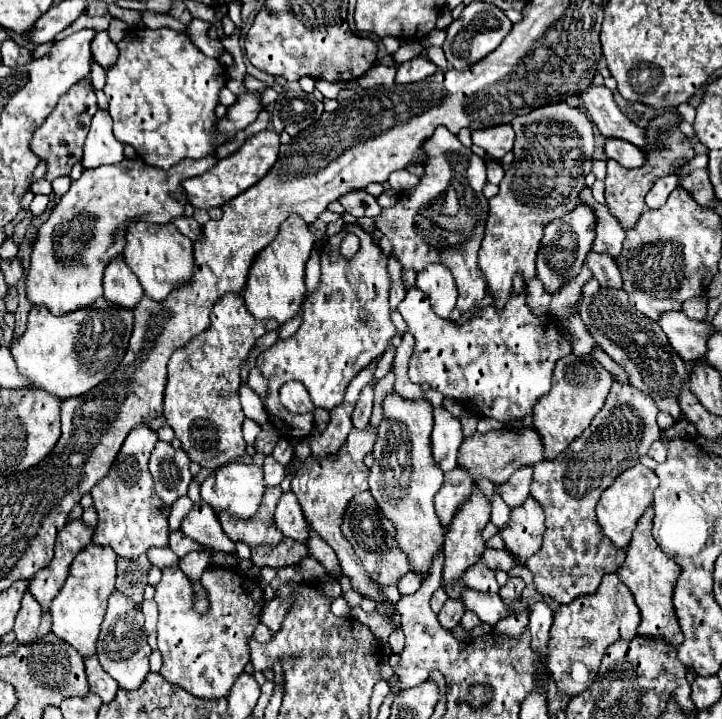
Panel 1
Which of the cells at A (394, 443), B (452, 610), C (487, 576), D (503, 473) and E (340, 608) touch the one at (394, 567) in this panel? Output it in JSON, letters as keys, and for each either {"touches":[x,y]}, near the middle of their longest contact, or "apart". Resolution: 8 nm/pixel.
{"A":{"touches":[394,529]},"B":"apart","C":"apart","D":"apart","E":"apart"}

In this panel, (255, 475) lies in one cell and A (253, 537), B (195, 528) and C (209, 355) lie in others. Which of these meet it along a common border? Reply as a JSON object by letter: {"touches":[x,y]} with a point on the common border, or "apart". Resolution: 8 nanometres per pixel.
{"A":{"touches":[250,516]},"B":{"touches":[209,506]},"C":{"touches":[224,464]}}

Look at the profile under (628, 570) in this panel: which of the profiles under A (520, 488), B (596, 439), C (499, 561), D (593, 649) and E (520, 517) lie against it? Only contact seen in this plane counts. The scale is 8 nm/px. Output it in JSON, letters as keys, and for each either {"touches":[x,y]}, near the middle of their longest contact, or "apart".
{"A":"apart","B":{"touches":[623,561]},"C":"apart","D":{"touches":[634,600]},"E":"apart"}

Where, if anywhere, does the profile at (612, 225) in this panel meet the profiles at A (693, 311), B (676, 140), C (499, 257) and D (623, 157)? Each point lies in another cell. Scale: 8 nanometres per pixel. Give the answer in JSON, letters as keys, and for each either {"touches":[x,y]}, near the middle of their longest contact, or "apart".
{"A":"apart","B":{"touches":[614,216]},"C":{"touches":[579,193]},"D":"apart"}

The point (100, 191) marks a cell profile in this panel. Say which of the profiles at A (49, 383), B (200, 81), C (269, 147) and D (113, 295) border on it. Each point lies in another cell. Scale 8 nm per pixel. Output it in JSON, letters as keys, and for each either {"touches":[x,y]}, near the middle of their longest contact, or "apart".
{"A":{"touches":[66,312]},"B":{"touches":[175,163]},"C":{"touches":[197,175]},"D":{"touches":[103,274]}}

